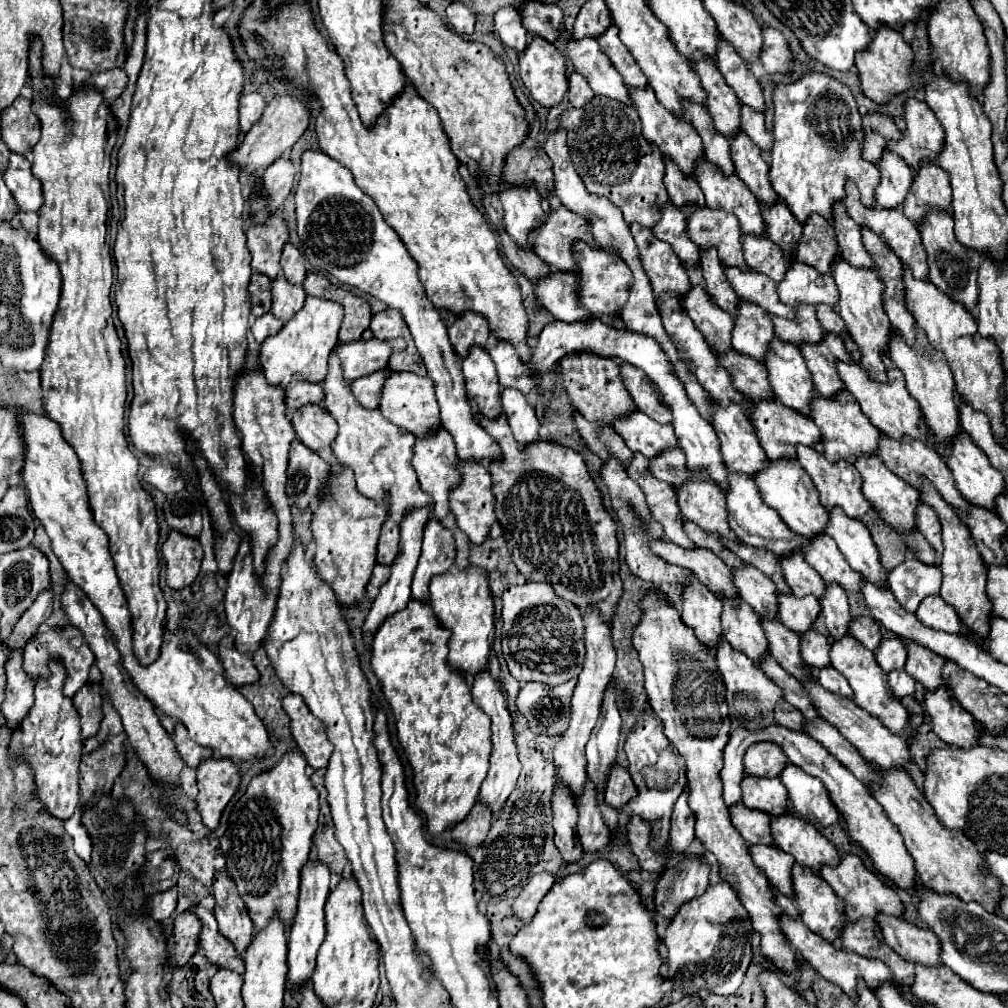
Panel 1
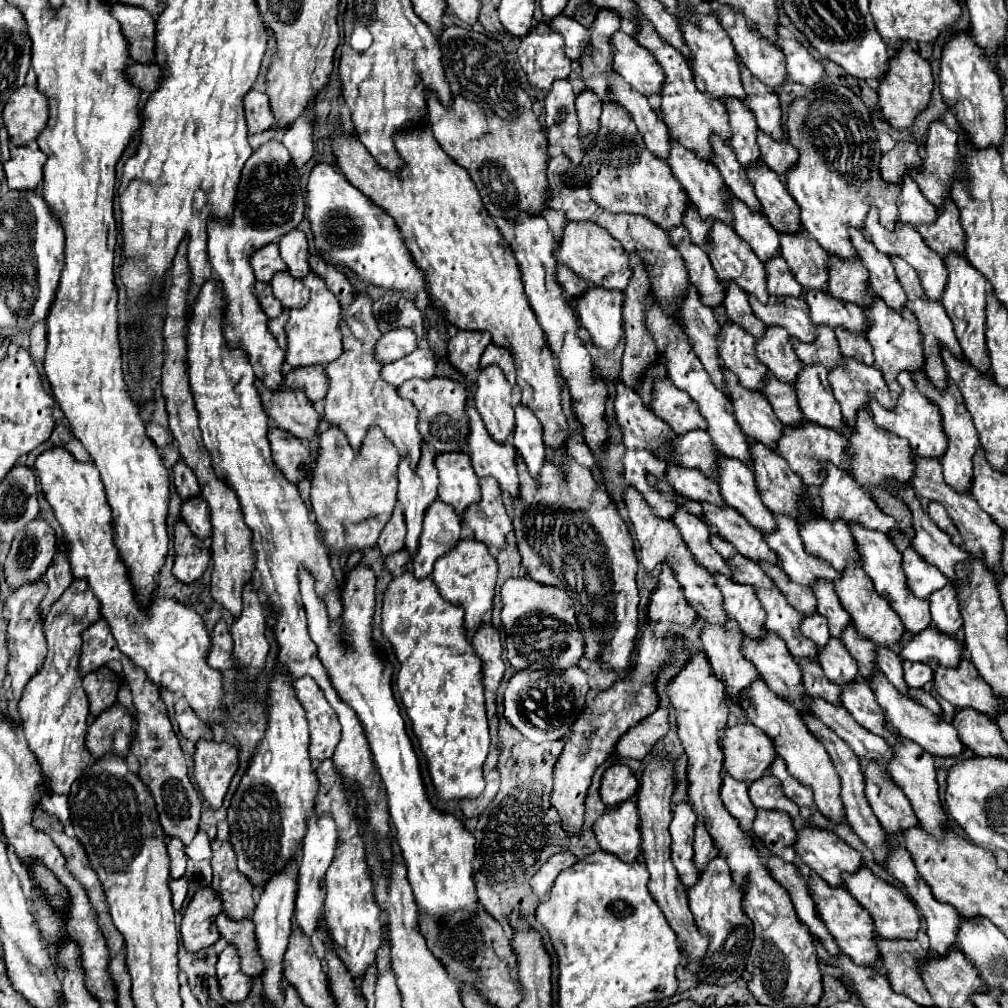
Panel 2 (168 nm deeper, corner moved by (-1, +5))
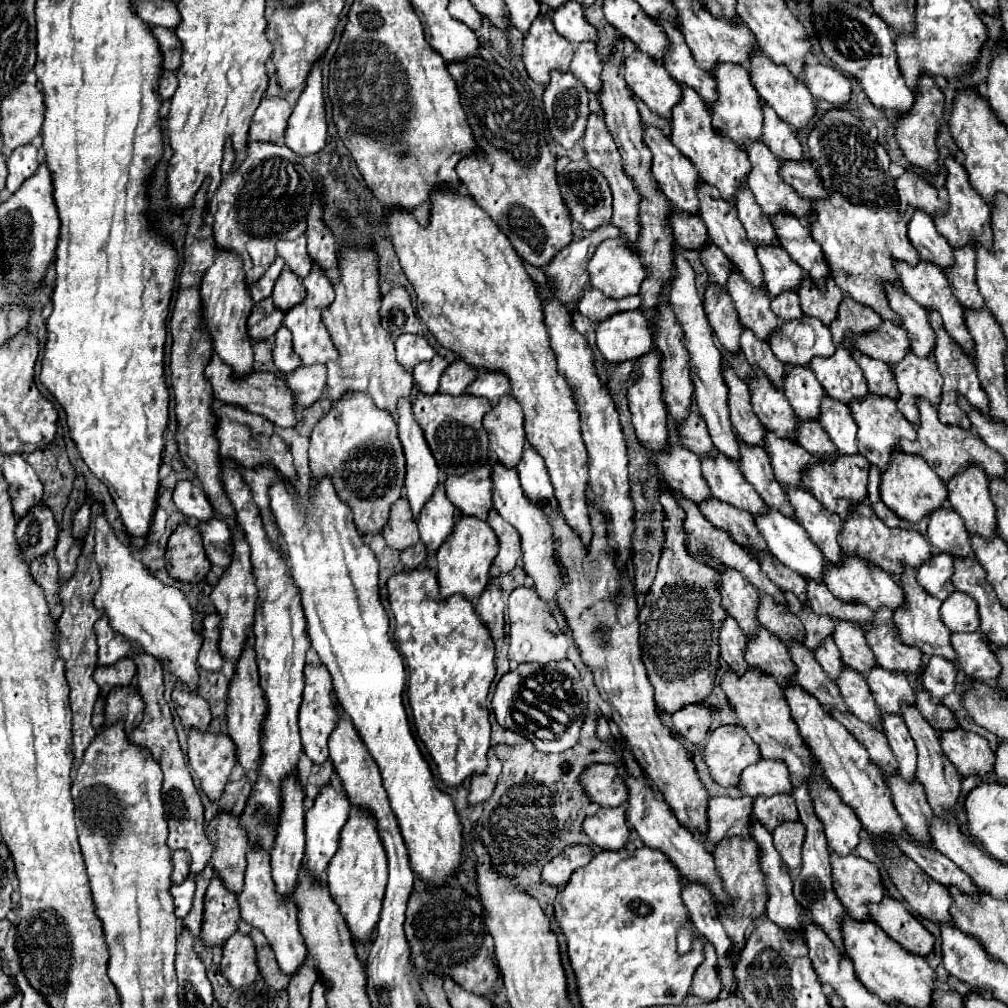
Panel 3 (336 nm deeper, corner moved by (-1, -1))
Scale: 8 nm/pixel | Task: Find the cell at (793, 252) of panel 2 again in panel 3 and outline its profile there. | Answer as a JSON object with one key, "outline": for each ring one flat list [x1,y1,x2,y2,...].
{"outline":[[805,277,797,287,797,295,801,297,803,313,821,319,825,325,835,319,839,301,843,299,843,291,831,277,827,277,825,289,821,289,811,277]]}

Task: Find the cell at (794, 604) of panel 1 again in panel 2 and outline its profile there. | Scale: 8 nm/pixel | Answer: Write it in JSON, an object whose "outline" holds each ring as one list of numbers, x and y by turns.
{"outline":[[819,613,811,615,811,617,805,617,803,623,801,623,801,633,811,639,817,647,823,647,825,643,829,643,829,629,825,625,825,617,821,617]]}

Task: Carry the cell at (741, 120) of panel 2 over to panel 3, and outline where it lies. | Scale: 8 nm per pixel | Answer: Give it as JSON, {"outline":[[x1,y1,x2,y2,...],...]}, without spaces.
{"outline":[[745,141,743,149,751,161,747,185,753,191,759,207,767,211,769,217,773,217,773,213,777,211,789,211,797,217,809,217,809,199,799,197,777,175,781,159,777,159,761,141]]}

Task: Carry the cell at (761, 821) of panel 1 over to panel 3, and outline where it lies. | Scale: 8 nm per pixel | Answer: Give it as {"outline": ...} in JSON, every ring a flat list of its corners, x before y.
{"outline":[[799,821,795,823,781,823,771,831,775,849,779,851,781,859,789,869,795,869,801,865,801,845,803,845,803,835,805,827,801,827]]}

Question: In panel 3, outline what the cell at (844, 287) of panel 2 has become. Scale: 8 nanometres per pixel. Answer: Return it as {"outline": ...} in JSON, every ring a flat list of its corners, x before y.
{"outline":[[845,295,841,305,839,305,837,317,835,317,835,321,829,327,831,327,833,341,837,345,843,345,847,349,855,349,855,347,849,347,849,343,841,343,843,331,845,329,869,331,869,327,879,327,879,325,881,325,881,317,871,307,867,307,863,303,857,303,853,297]]}

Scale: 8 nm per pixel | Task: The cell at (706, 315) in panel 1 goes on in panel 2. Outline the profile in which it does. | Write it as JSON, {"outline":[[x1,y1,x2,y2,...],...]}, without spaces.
{"outline":[[727,323,721,327,717,341,723,365,737,373,737,379,745,389,761,391,761,379,765,381,765,377,769,377,769,369,755,355,755,339,739,325]]}

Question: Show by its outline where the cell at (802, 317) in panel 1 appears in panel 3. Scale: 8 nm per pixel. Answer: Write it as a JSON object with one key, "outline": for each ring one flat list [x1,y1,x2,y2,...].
{"outline":[[837,347,831,357,813,359,809,367,833,399,849,403,849,399,861,399,861,395,867,395,865,377,845,347]]}

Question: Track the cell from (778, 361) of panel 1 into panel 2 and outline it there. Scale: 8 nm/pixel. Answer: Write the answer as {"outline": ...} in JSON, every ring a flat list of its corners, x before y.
{"outline":[[803,365,803,371,795,381,795,391,807,421,817,421,817,425,837,431,845,427,823,365]]}

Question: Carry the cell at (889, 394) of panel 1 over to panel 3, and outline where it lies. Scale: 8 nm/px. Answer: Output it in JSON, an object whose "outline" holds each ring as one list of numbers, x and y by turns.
{"outline":[[917,399,917,409,919,409,917,439,915,439,915,441,899,439,899,447,901,447,905,453,921,455,921,457,929,463,929,467,931,467,945,483,951,479,951,475,955,475,957,471,961,471,961,467,965,467,967,463,981,465,989,477,993,477,993,475,1005,477,1005,463,1001,463,1001,455,997,455,997,451,989,451,989,447,985,447,985,443,981,443,981,439,977,439,975,433,963,431,961,427,955,427,955,425,941,423,939,417,937,417,935,407,933,407,929,401,925,401,925,399]]}

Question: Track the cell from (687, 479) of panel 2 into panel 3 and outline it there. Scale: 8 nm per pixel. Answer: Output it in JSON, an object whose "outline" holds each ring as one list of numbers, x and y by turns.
{"outline":[[715,497,701,501,699,503,699,511,715,527,725,529,737,543,767,549,765,547,765,541,761,539,759,531,757,531,757,527,753,527,753,517,747,511,741,511,737,507,731,507,729,503,721,503]]}

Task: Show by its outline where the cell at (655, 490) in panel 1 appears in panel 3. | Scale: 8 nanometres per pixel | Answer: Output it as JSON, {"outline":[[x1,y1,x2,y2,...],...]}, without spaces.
{"outline":[[717,569,717,573,721,577,717,591,721,593,725,611,737,619,745,635,751,635,753,627,757,627,757,589,745,583,743,575,737,575,733,569]]}

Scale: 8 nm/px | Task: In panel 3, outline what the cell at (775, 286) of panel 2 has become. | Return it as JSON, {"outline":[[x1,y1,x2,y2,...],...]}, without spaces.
{"outline":[[783,291,781,295,777,295,777,297,771,301,771,309,773,309,773,313,775,313,781,321,801,319,801,315,803,315,795,291]]}

